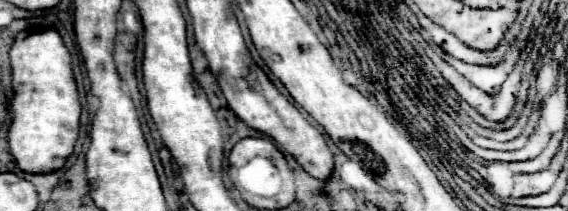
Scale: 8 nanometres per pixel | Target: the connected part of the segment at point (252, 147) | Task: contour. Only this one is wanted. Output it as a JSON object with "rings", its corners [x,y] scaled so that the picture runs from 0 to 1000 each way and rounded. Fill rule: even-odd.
{"rings":[[[430,654],[430,664],[423,664],[423,673],[408,701],[401,768],[405,768],[405,787],[423,796],[423,787],[430,787],[437,758],[444,758],[447,739],[465,739],[465,749],[479,758],[486,787],[504,796],[500,730],[496,730],[475,664],[465,664],[465,654]]]}

